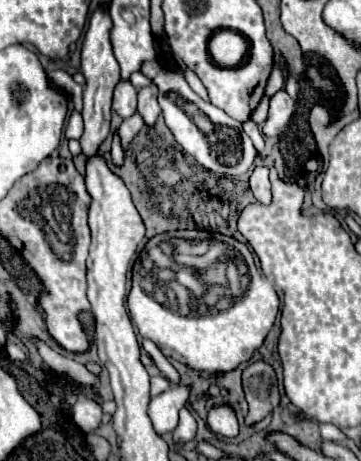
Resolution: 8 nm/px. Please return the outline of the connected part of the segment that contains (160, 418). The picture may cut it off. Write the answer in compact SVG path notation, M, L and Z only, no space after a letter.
M174 385L174 387L150 399L148 415L158 435L164 435L164 433L170 433L176 429L180 399L182 399L182 407L184 407L190 392L189 386Z

